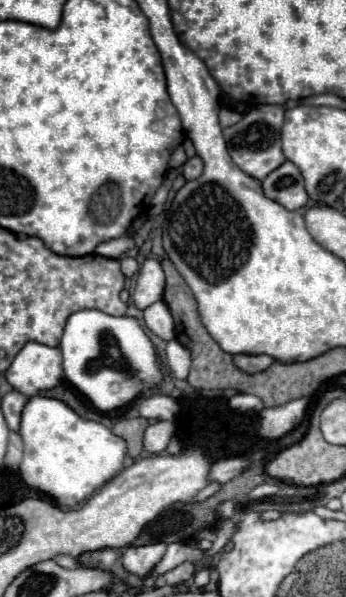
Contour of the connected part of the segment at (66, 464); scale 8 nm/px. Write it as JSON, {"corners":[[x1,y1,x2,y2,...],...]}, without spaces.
{"corners":[[44,396,28,398,22,410,20,436,24,442,24,458,20,464,22,480,30,488,54,496,58,506,68,508,74,508,114,478,122,470,126,456,126,442,104,424,84,420,64,402]]}

